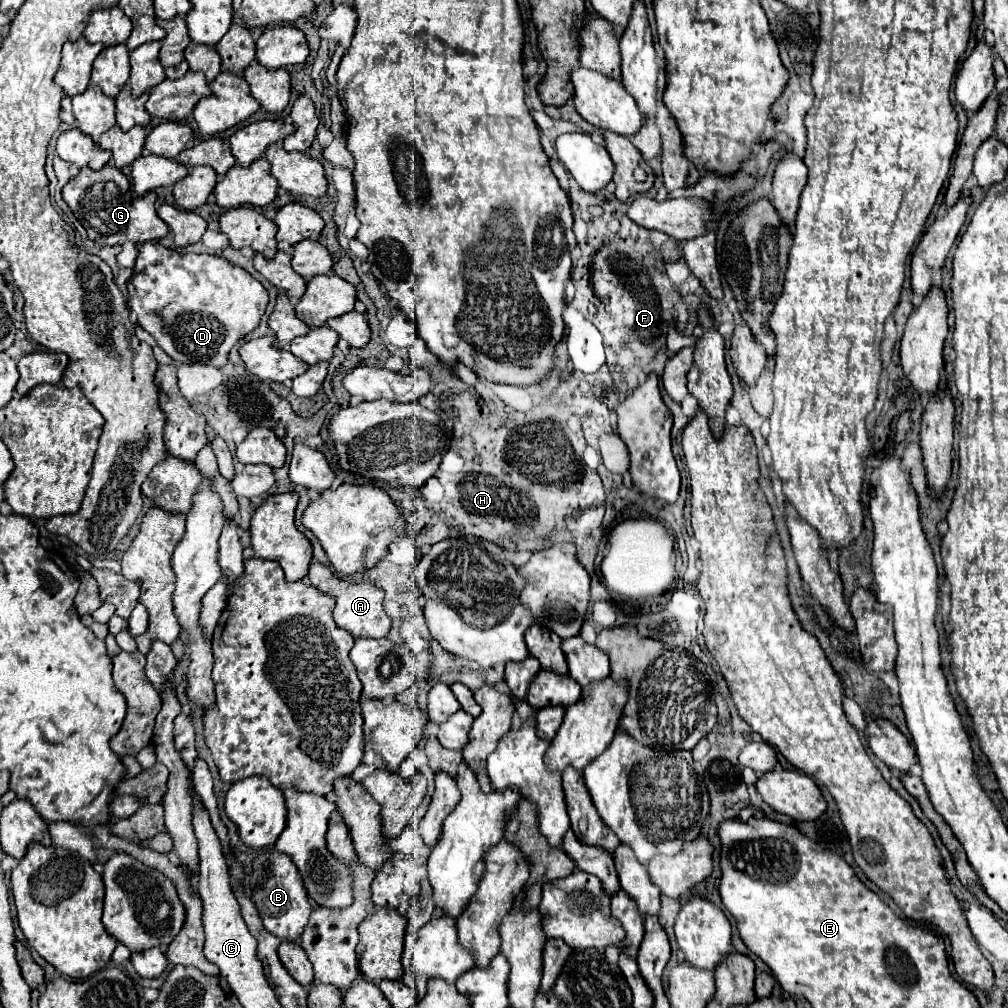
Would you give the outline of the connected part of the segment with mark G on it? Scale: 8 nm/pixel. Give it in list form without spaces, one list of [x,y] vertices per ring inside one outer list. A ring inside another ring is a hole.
[[[106,164],[102,170],[94,172],[92,168],[82,168],[78,176],[74,176],[64,188],[62,198],[70,206],[72,214],[86,228],[88,238],[102,246],[116,246],[124,242],[148,242],[160,240],[168,234],[168,224],[156,212],[156,194],[148,192],[144,196],[136,196],[128,178],[116,166]]]

